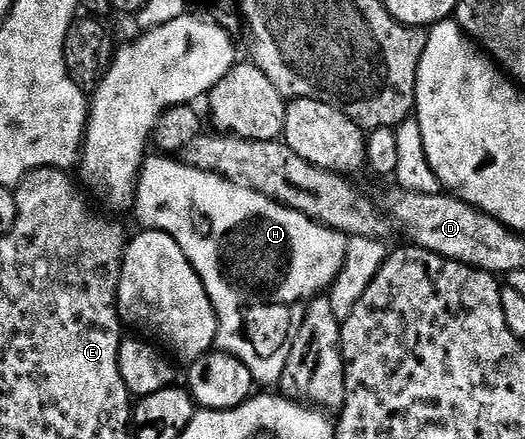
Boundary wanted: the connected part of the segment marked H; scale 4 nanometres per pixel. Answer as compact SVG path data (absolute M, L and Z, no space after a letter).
M150 155L143 161L142 172L138 175L138 188L134 194L132 213L138 216L138 221L142 224L139 226L143 230L158 229L161 233L166 233L172 239L176 239L180 251L184 251L188 263L192 263L196 275L204 283L204 287L208 291L208 299L218 316L217 348L223 353L231 353L233 357L240 359L240 363L244 363L248 367L248 371L252 371L255 382L259 386L266 385L262 387L274 387L281 382L284 367L288 363L290 342L294 340L294 331L298 328L299 321L302 320L304 307L309 305L315 297L325 294L327 292L326 288L335 280L331 291L328 291L329 303L332 304L332 311L335 312L336 319L340 322L346 321L348 315L351 314L352 307L359 302L360 296L364 295L364 291L371 285L371 281L377 275L379 267L383 265L390 253L389 248L386 249L384 245L386 243L379 238L353 237L348 239L346 234L338 233L336 230L328 228L327 225L314 221L308 215L300 215L300 211L289 209L287 205L282 205L279 201L273 201L268 195L260 195L248 187L232 183L215 173L200 171L196 167L187 165L170 155Z

